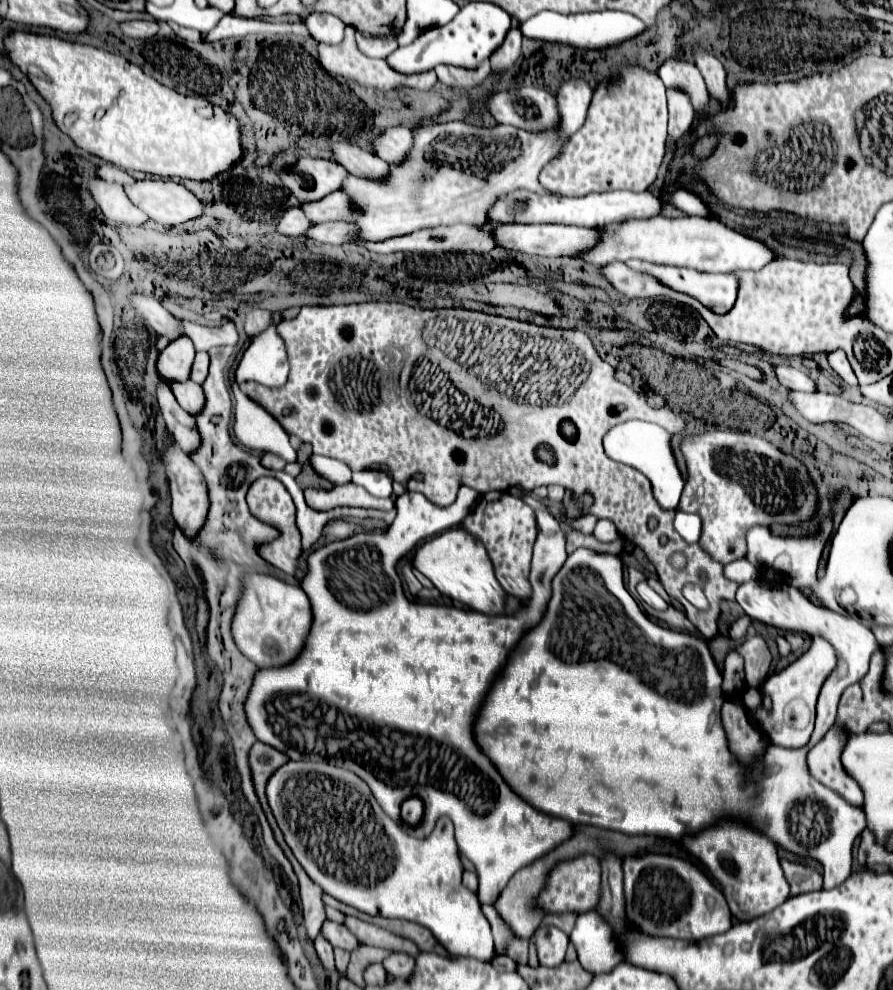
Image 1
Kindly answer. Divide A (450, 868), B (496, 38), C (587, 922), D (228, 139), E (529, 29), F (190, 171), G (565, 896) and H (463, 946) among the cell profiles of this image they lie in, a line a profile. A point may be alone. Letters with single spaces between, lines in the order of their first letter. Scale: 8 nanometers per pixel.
A H
B
C
D F
E
G

